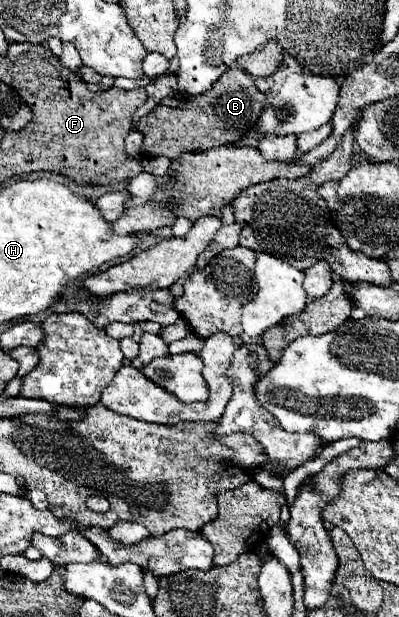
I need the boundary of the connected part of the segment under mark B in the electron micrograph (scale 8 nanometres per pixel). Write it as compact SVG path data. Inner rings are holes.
M232 67L212 85L212 89L208 89L208 93L184 97L180 107L158 105L152 113L142 117L136 125L144 135L142 155L164 155L168 159L178 159L186 151L204 151L220 145L234 145L244 139L256 125L262 107L264 95L254 85L254 79L250 79L250 75L238 67Z

